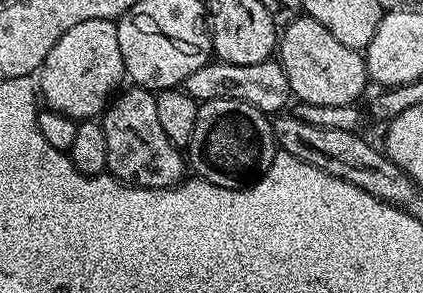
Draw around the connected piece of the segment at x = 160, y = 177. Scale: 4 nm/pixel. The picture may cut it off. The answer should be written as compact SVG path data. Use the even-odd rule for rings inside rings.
M124 88L101 114L105 151L109 151L107 172L118 181L142 189L171 189L184 180L184 154L171 142L169 135L165 135L157 120L155 93L150 89L130 88Z

